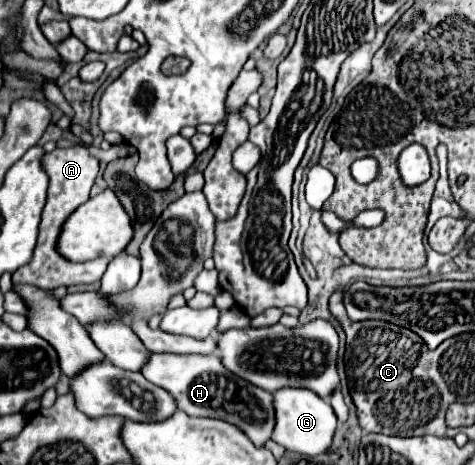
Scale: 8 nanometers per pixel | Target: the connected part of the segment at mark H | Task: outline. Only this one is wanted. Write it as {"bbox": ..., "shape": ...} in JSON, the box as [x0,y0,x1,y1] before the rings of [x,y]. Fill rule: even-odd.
{"bbox":[142,354,276,448],"shape":[[[152,354],[150,362],[142,368],[142,374],[156,386],[162,386],[164,390],[168,390],[174,400],[178,402],[178,408],[184,410],[190,416],[204,416],[204,418],[218,418],[224,422],[230,422],[234,426],[238,426],[244,434],[248,434],[248,438],[262,448],[270,438],[272,438],[272,428],[276,426],[276,412],[272,410],[272,394],[256,388],[254,384],[248,384],[244,378],[228,372],[228,368],[224,368],[224,364],[220,364],[220,356],[218,354]]]}

